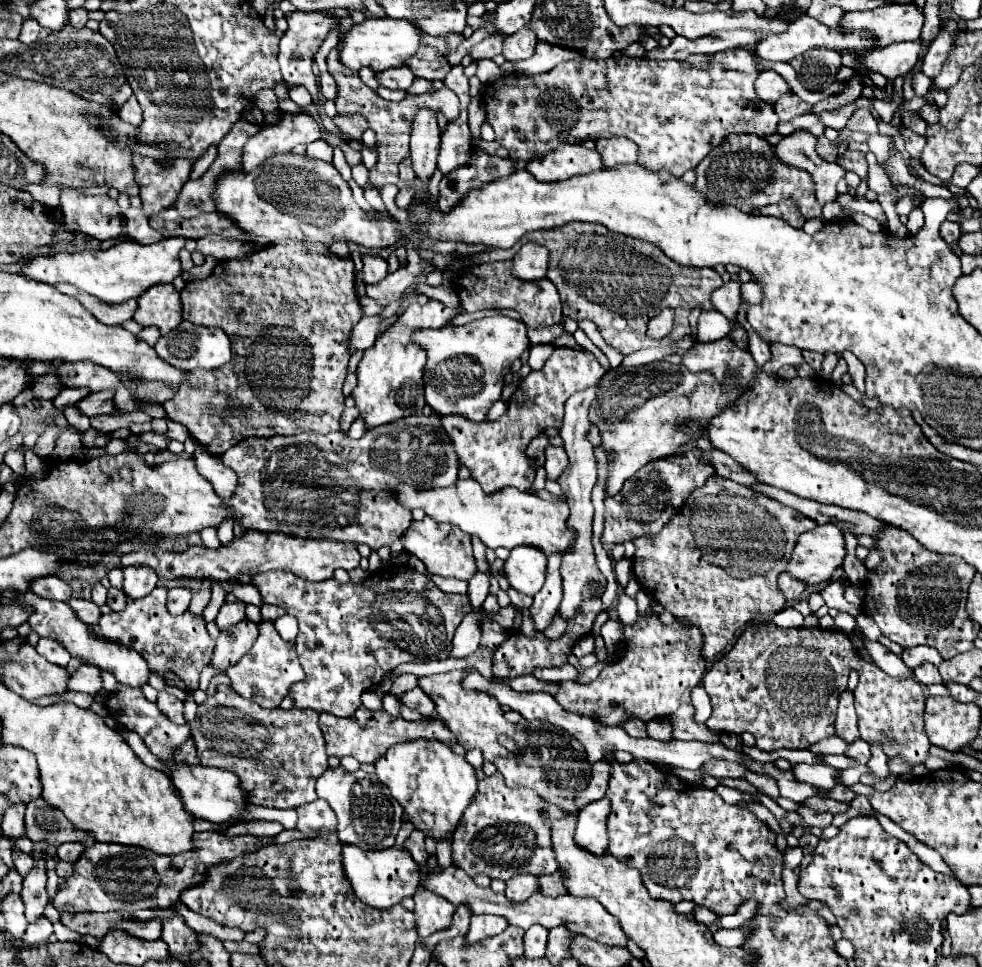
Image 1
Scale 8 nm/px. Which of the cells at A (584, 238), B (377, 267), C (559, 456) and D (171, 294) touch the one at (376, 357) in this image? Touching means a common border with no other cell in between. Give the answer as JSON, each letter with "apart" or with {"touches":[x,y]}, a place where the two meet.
{"A":"apart","B":"apart","C":"apart","D":"apart"}

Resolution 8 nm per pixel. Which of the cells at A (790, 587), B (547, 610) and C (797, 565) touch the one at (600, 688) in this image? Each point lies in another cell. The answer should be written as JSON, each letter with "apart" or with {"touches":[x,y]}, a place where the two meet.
{"A":"apart","B":"apart","C":"apart"}

